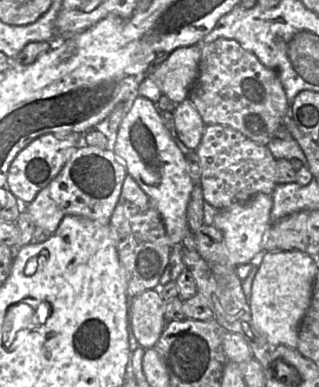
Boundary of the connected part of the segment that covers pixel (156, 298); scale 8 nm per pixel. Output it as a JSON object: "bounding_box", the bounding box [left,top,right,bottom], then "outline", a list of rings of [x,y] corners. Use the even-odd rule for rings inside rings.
{"bounding_box":[131,290,165,348],"outline":[[[147,290],[131,301],[131,326],[140,347],[154,348],[165,325],[165,304],[156,290]]]}

